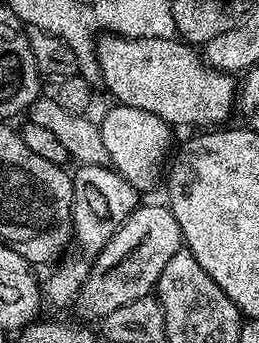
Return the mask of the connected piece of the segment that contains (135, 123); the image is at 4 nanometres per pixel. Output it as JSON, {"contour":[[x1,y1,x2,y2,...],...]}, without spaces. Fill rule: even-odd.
{"contour":[[121,104,113,107,99,123,109,163,133,188,139,193,145,193,154,187,160,175,162,178,170,154,172,128,157,114,147,110]]}

